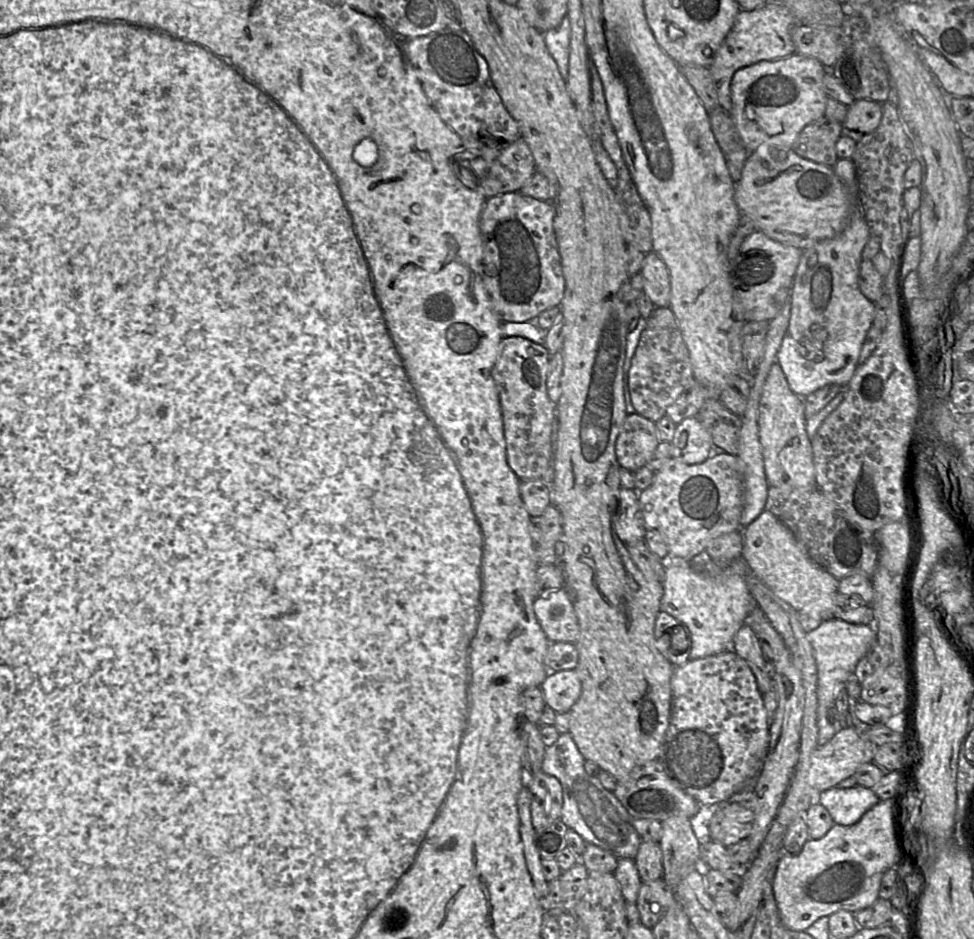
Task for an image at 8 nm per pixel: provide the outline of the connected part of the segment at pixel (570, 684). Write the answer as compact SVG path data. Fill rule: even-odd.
M576 670L549 672L540 686L545 703L555 713L567 713L581 694L581 682Z

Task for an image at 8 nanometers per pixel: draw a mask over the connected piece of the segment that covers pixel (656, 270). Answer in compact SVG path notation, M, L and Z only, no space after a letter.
M651 251L645 254L640 274L643 278L643 292L649 297L656 308L668 307L670 303L669 271L659 257Z

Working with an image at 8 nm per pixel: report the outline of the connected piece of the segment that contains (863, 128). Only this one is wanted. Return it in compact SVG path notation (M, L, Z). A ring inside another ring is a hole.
M869 99L855 100L849 106L846 119L842 124L850 130L868 134L878 128L882 116L881 103Z

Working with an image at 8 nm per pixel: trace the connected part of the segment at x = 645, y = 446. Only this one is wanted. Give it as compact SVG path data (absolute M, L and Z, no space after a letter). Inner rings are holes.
M627 414L615 442L620 467L636 472L653 456L660 440L653 421L637 414Z

